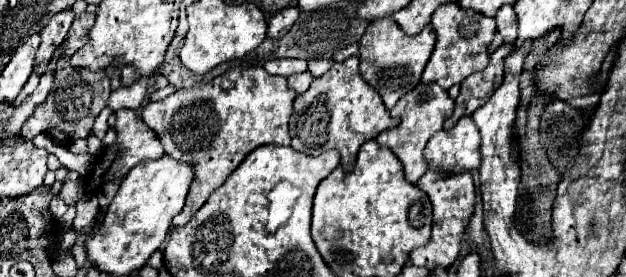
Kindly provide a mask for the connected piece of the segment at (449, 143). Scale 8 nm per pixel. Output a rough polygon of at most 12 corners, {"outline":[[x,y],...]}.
{"outline":[[470,116],[436,132],[424,156],[444,172],[480,166],[480,132]]}

